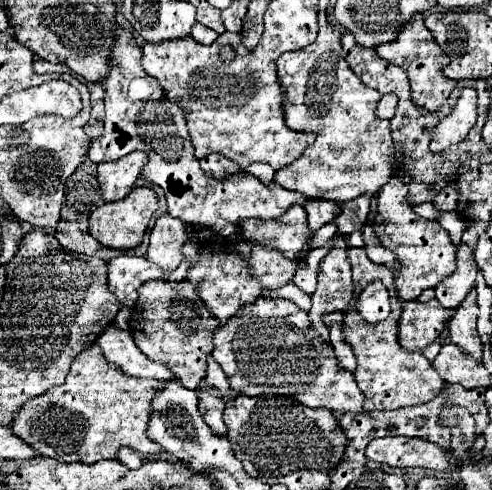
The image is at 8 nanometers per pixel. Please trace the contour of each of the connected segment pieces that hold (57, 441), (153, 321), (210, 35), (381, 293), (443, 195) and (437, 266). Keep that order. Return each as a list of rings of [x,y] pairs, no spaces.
[[[92,345],[74,359],[68,379],[62,385],[48,389],[46,393],[28,399],[10,429],[24,443],[34,447],[38,455],[52,457],[56,461],[80,461],[96,463],[102,459],[116,459],[120,447],[132,447],[146,457],[158,457],[162,447],[148,439],[146,427],[150,417],[150,399],[154,397],[160,381],[128,377],[104,361],[100,347]]]
[[[146,281],[130,317],[130,331],[138,349],[152,361],[164,363],[188,389],[196,389],[206,375],[206,355],[214,349],[212,339],[218,327],[188,281]]]
[[[196,23],[194,29],[192,29],[192,37],[194,37],[198,43],[202,43],[202,45],[210,45],[210,43],[216,41],[218,33],[212,31],[212,29],[208,29],[208,27],[204,27],[204,25],[200,25],[200,23]]]
[[[382,281],[368,283],[366,289],[356,295],[354,309],[368,323],[384,321],[390,313],[390,299],[388,299],[388,291],[386,291],[384,283]]]
[[[450,183],[444,191],[440,191],[434,199],[434,205],[437,209],[443,211],[455,211],[456,210],[456,185]]]
[[[392,177],[378,191],[378,213],[372,221],[376,237],[380,237],[382,247],[390,249],[398,261],[396,273],[396,289],[400,299],[412,301],[424,289],[436,287],[452,269],[456,267],[456,245],[452,243],[448,231],[444,231],[436,221],[424,219],[414,213],[414,209],[406,201],[408,187],[402,179]]]

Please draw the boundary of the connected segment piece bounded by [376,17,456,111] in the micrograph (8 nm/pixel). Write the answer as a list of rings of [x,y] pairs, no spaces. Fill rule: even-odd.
[[[416,17],[416,21],[412,21],[412,25],[406,25],[404,29],[400,29],[400,37],[396,37],[396,41],[392,45],[380,45],[376,49],[376,53],[382,59],[400,65],[408,73],[412,101],[416,101],[416,105],[420,105],[428,111],[438,111],[456,85],[456,81],[444,77],[444,73],[442,73],[444,65],[450,63],[450,55],[446,55],[440,49],[436,39],[432,37],[430,29],[424,25],[424,17]]]

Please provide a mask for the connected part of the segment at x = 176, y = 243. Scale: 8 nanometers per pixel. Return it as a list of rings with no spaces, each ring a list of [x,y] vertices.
[[[162,215],[150,231],[150,247],[146,259],[156,263],[164,275],[170,275],[182,261],[180,245],[188,241],[188,227],[174,217]]]

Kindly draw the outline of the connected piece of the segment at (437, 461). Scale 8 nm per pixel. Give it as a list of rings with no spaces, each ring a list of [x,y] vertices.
[[[418,437],[373,439],[366,447],[366,457],[390,467],[426,467],[436,471],[444,471],[448,467],[448,451]]]

